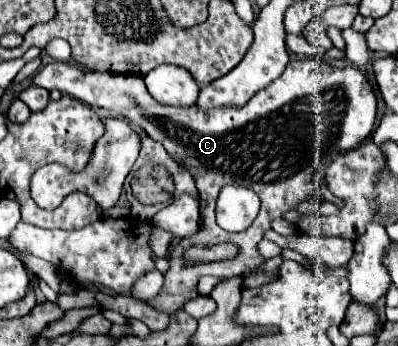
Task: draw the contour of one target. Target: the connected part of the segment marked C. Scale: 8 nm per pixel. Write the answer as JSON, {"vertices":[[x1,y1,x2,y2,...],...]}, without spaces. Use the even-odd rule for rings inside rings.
{"vertices":[[316,59,290,61,284,73,268,87,258,91,242,109,220,107,206,113,198,107,178,109,158,103,148,93,144,77,140,75,88,71,80,69,76,63,48,63,34,75,32,83,48,91,58,89,60,93,66,93,82,103,128,119,134,127,144,129,148,137,162,143,164,149,192,173,202,203,202,227,192,237,180,239,172,245,168,257,170,267,164,273,164,285,160,293,152,301,148,301,150,307,168,315,180,311,186,301,200,297,196,285,202,275,242,277,256,273,260,265,266,263,256,245,262,239,264,231,270,229,272,219,280,217,284,211,290,211,306,197,314,195,314,159,358,147,372,131,376,119,376,97,366,75,356,67,332,69],[230,183,254,189,262,201,258,219,240,235,228,235,226,231,220,231,214,221,216,195,220,193,222,185],[224,241,232,241,240,247,236,259,206,263,200,267,184,267,184,263,180,263,184,247,216,245]]}

